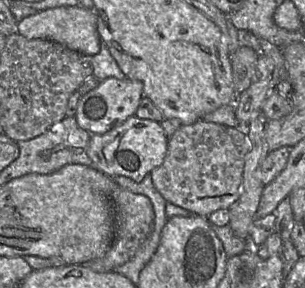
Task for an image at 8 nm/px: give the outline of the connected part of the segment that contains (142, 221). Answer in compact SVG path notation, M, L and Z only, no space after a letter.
M118 185L118 188L111 194L111 199L113 204L115 222L115 233L112 245L103 257L86 263L81 263L88 264L89 268L95 272L115 272L115 269L117 267L125 264L134 256L140 245L150 236L153 231L154 210L153 205L147 196L134 194Z

